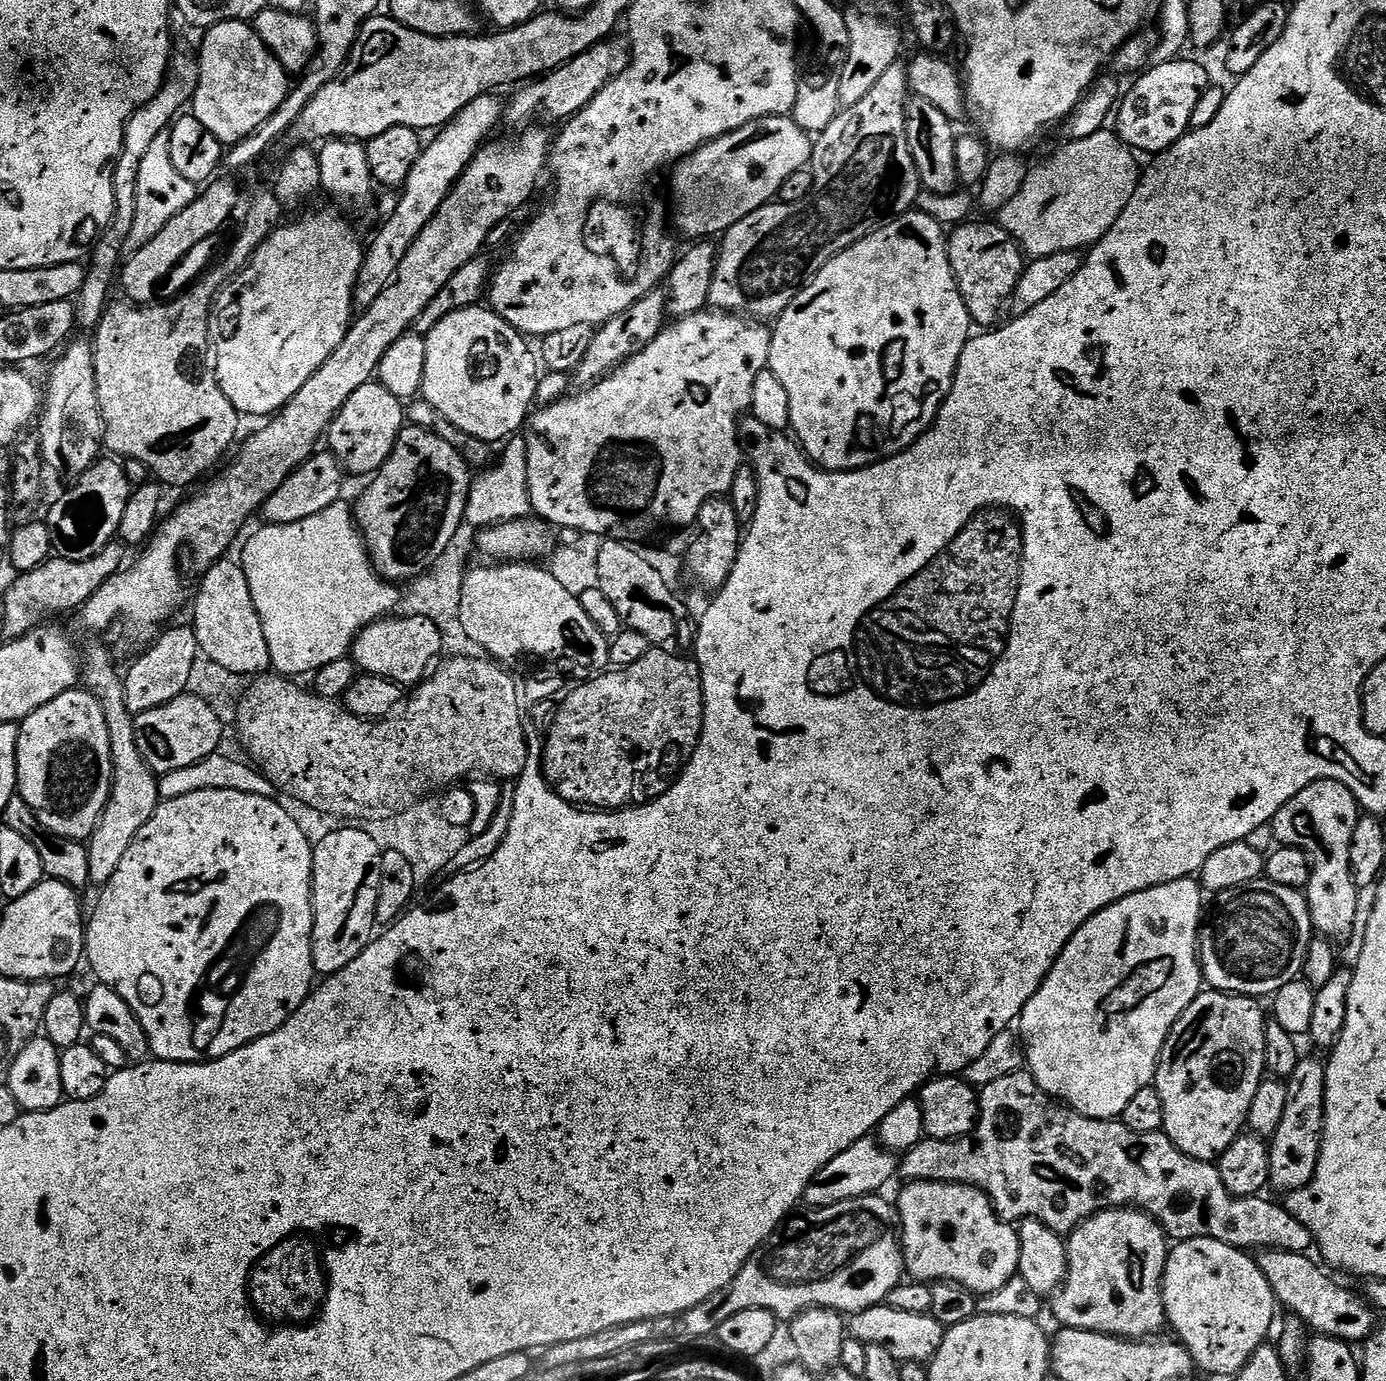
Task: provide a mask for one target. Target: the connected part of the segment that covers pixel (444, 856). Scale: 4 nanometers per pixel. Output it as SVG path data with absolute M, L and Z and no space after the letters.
M422 798L402 812L391 813L386 819L371 821L366 830L381 851L394 852L406 859L413 871L418 888L430 881L436 874L441 875L444 868L459 853L468 840L468 831L446 822L439 812L439 805L430 798Z

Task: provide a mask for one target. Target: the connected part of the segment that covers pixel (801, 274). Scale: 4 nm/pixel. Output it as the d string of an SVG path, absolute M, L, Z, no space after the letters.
M900 66L888 68L886 74L874 82L870 94L866 94L862 102L837 111L830 126L815 137L810 161L812 195L797 204L765 204L723 233L718 244L714 282L708 295L713 309L739 314L757 322L775 321L801 288L818 274L818 270L822 270L822 266L826 266L826 262L862 237L869 236L881 224L916 208L916 199L922 189L906 142L904 105L909 98L905 69Z

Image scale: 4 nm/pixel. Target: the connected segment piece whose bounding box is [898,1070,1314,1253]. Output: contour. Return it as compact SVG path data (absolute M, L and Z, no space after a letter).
M1021 1070L1010 1074L1008 1077L999 1078L998 1081L992 1082L979 1089L980 1093L980 1118L976 1122L976 1131L971 1136L963 1140L929 1140L927 1138L921 1140L918 1146L914 1146L910 1151L903 1153L902 1159L898 1164L898 1172L903 1179L908 1182L917 1180L933 1180L939 1184L969 1184L974 1188L980 1188L988 1196L988 1201L996 1210L996 1215L1006 1224L1015 1225L1022 1220L1037 1220L1044 1224L1047 1228L1061 1234L1070 1234L1082 1221L1090 1219L1095 1212L1105 1212L1107 1208L1139 1208L1141 1212L1147 1212L1149 1216L1154 1217L1163 1228L1165 1236L1173 1241L1189 1240L1190 1238L1214 1238L1218 1242L1226 1242L1230 1246L1241 1250L1275 1250L1277 1252L1302 1252L1307 1253L1308 1247L1311 1249L1314 1244L1314 1237L1309 1228L1302 1226L1298 1222L1298 1218L1294 1218L1288 1213L1287 1207L1276 1204L1267 1204L1263 1195L1258 1196L1231 1196L1226 1190L1226 1186L1222 1186L1222 1178L1220 1177L1219 1167L1215 1163L1207 1160L1195 1160L1186 1154L1182 1154L1182 1150L1178 1150L1178 1146L1174 1146L1174 1142L1170 1142L1170 1138L1164 1131L1151 1132L1150 1134L1138 1134L1134 1130L1130 1130L1125 1124L1116 1120L1095 1120L1094 1118L1086 1118L1079 1116L1077 1112L1073 1112L1067 1106L1061 1106L1053 1101L1052 1097L1045 1094L1036 1081L1033 1080L1031 1072Z

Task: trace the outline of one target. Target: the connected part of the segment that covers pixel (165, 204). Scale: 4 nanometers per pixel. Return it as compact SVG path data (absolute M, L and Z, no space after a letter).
M164 130L154 138L153 144L146 150L142 163L138 168L138 178L135 179L135 214L133 225L130 226L129 237L123 243L122 254L130 257L138 250L146 246L154 235L162 230L166 223L174 218L175 214L196 200L198 186L192 182L186 182L186 178L174 170L170 162L170 130Z

